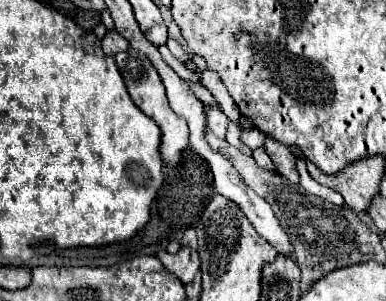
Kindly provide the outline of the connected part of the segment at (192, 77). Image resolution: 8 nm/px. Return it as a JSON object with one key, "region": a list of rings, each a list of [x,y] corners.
{"region":[[[162,45],[162,47],[158,47],[158,51],[162,53],[162,57],[164,57],[164,61],[184,79],[184,81],[188,81],[188,83],[198,83],[198,85],[202,85],[200,83],[200,75],[196,73],[196,71],[190,71],[182,61],[178,61],[170,51],[168,51],[168,47],[166,45]]]}

